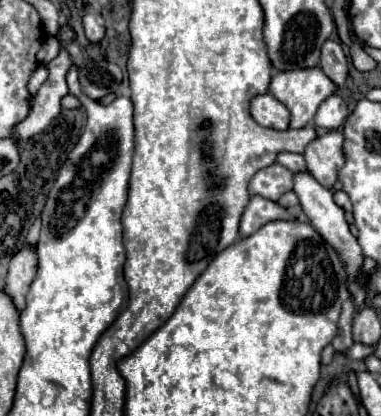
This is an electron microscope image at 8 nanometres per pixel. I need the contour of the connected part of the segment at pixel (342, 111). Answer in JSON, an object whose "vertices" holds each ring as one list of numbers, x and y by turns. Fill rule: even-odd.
{"vertices":[[332,95,318,107,314,115,314,125,322,129,338,129,346,117,348,117,348,109,344,99,340,95]]}

